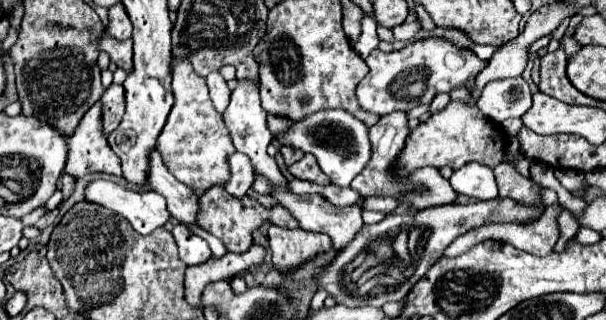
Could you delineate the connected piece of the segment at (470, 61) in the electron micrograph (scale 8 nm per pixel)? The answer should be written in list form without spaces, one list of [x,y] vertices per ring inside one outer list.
[[[430,37],[394,53],[382,53],[376,49],[366,59],[366,65],[370,71],[356,87],[358,103],[370,113],[388,115],[394,111],[410,111],[420,103],[430,105],[436,93],[450,93],[462,83],[472,87],[474,77],[484,69],[486,61],[480,61],[472,51],[458,49],[450,41]]]

